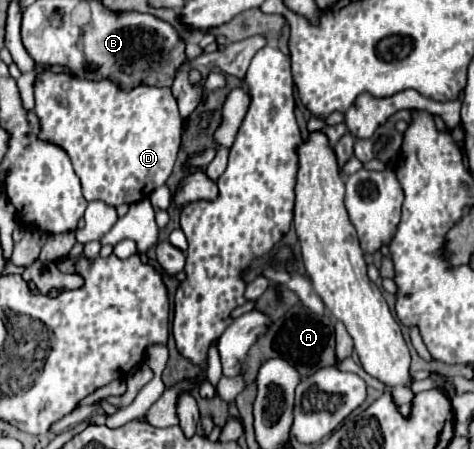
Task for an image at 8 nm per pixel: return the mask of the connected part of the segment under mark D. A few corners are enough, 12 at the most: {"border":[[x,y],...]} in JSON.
{"border":[[42,72],[38,138],[88,202],[148,198],[176,162],[170,88]]}

